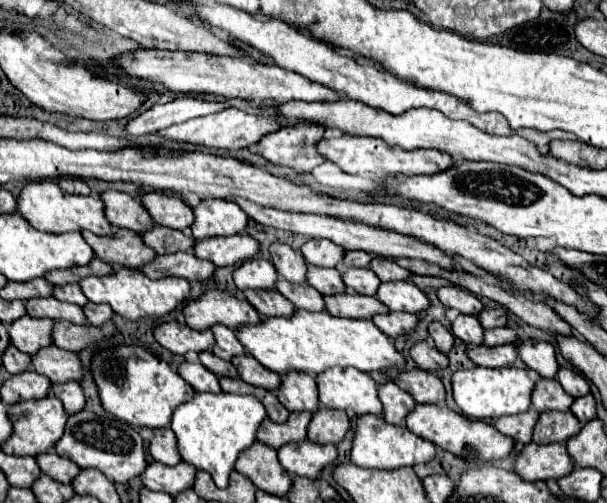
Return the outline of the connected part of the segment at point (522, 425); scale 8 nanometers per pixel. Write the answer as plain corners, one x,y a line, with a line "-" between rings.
533,407
525,413
517,413
517,415
505,415
493,421
493,427
497,431
501,431
503,435
521,441
521,443
531,443
531,435
533,435
533,427
539,419
539,411
535,411

